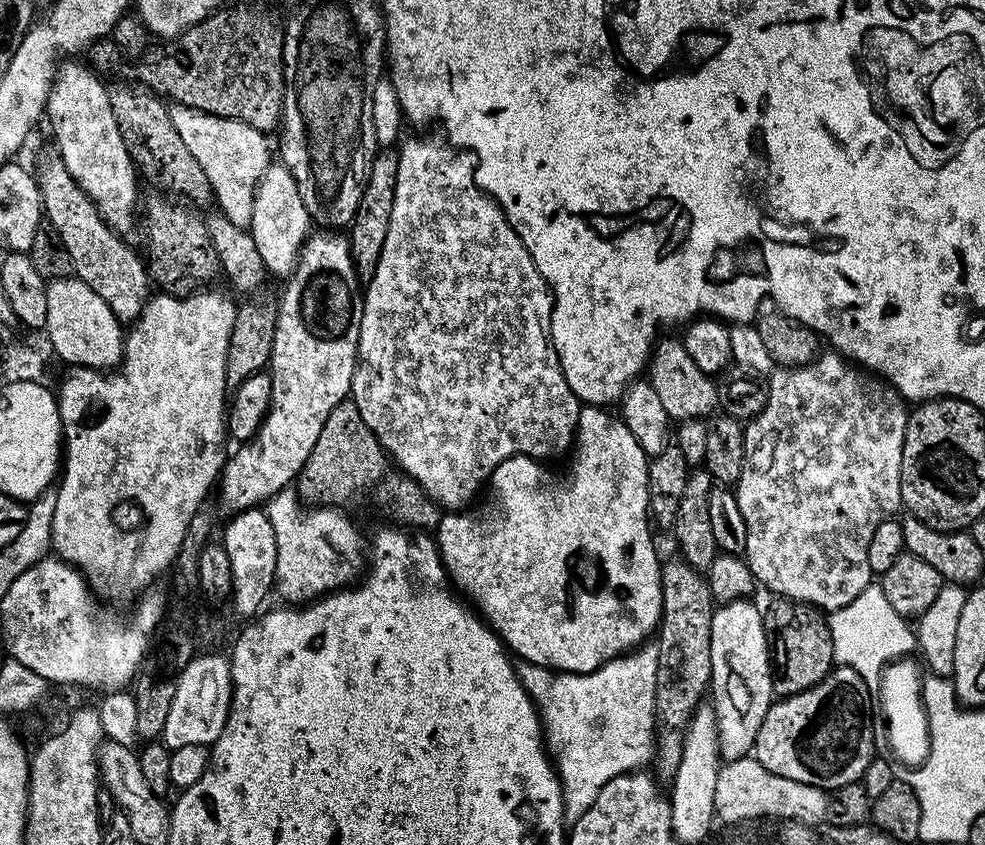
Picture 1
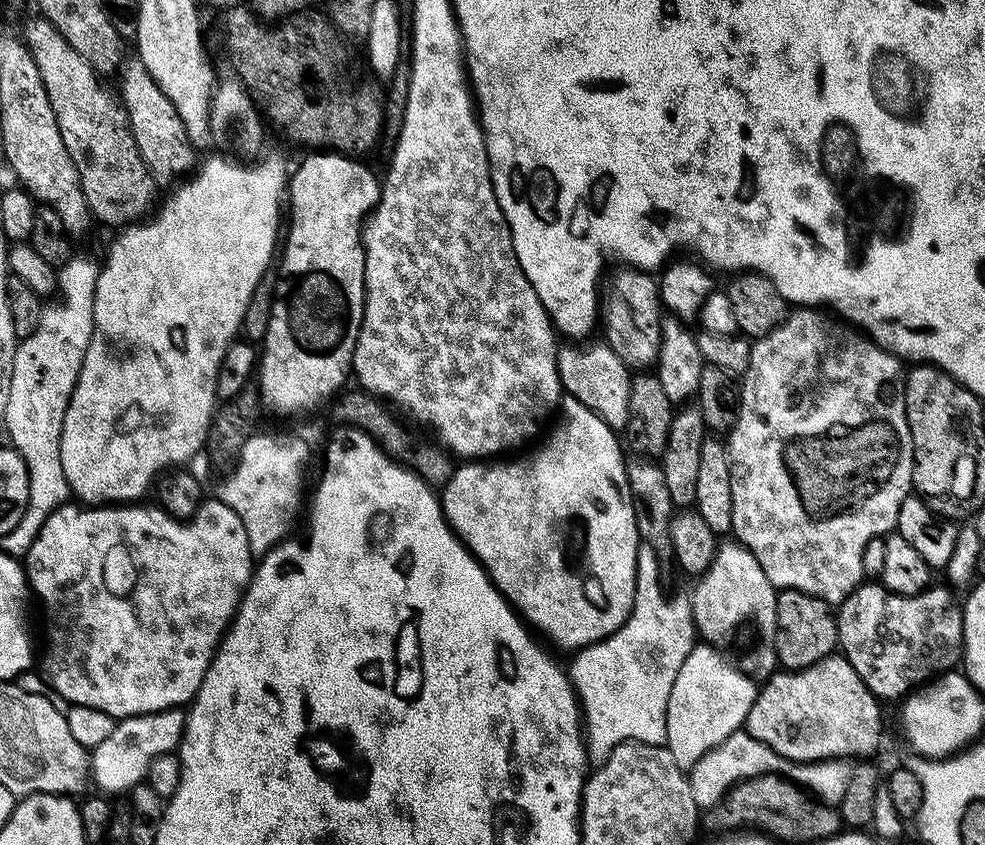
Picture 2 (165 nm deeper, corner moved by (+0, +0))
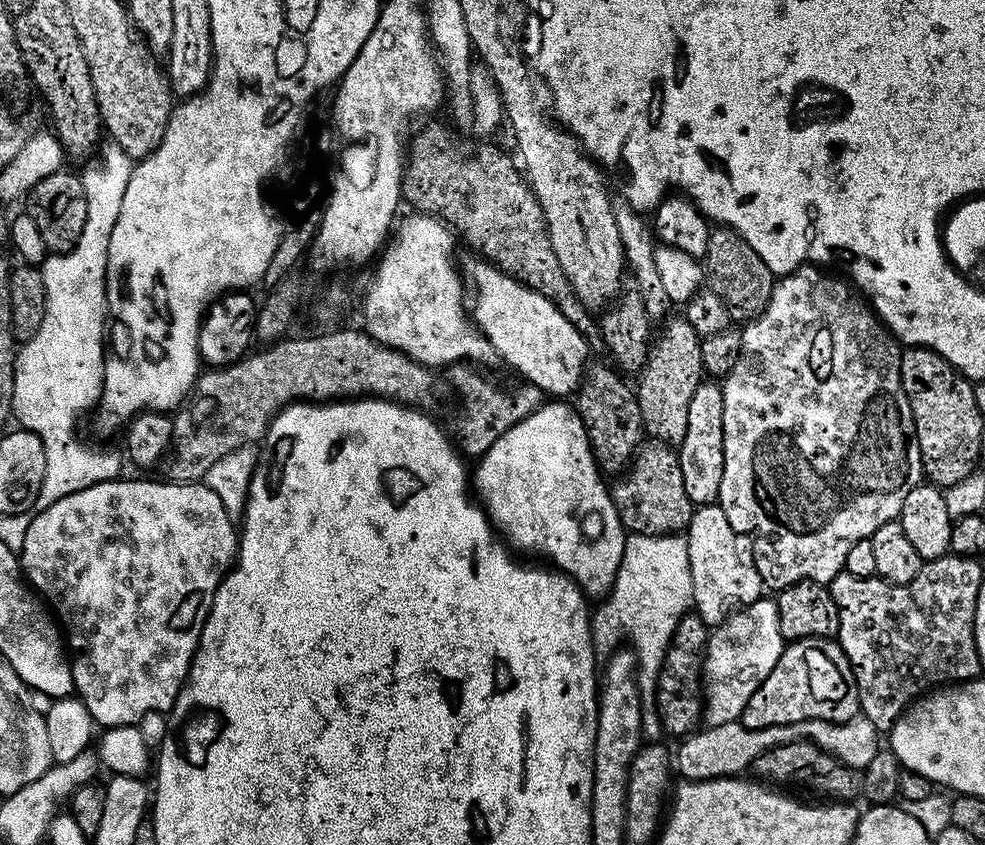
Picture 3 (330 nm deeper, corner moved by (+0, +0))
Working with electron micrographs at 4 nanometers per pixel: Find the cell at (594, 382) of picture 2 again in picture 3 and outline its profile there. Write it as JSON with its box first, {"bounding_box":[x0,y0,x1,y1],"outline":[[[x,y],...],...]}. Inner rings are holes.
{"bounding_box":[468,258,590,397],"outline":[[[483,258],[477,261],[468,268],[476,283],[476,301],[473,304],[471,301],[470,316],[480,333],[492,344],[493,353],[549,397],[571,397],[579,389],[590,364],[590,349],[584,335],[566,322],[564,315],[542,298],[542,294],[527,288],[513,276],[505,276],[495,264]]]}

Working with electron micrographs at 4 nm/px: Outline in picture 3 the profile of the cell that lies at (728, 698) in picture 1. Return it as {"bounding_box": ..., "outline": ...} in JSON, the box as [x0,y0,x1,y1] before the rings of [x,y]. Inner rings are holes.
{"bounding_box":[686,503,765,624],"outline":[[[719,503],[701,504],[693,511],[686,529],[686,539],[692,567],[694,612],[703,618],[705,624],[720,624],[735,608],[761,599],[765,586],[754,562],[752,537],[742,536],[734,530],[734,526],[730,526]]]}

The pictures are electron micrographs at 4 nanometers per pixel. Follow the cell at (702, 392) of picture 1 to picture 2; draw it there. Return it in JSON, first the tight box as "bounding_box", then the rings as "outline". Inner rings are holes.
{"bounding_box":[602,266,662,370],"outline":[[[627,266],[612,280],[612,289],[607,289],[602,304],[603,339],[612,347],[614,354],[622,358],[632,370],[648,370],[657,363],[660,348],[660,325],[662,305],[658,291],[658,280],[647,271]]]}

